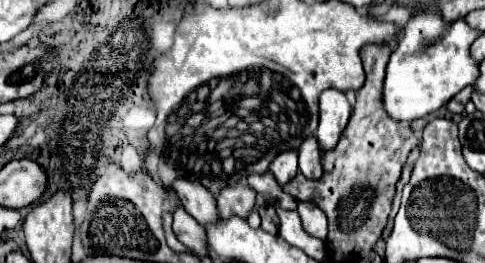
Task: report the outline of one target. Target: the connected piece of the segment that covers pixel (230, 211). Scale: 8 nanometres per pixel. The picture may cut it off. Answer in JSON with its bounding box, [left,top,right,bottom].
[216,184,256,220]

